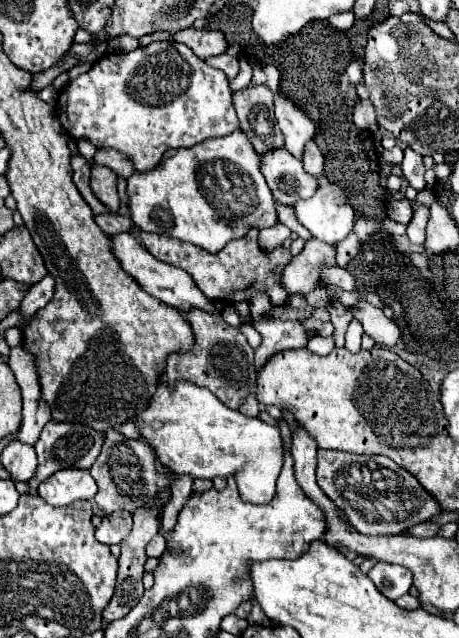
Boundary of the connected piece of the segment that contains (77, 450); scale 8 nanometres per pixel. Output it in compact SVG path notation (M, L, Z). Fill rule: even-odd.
M48 422L40 434L40 440L36 442L36 454L38 454L38 468L36 476L28 480L30 488L38 488L40 482L44 482L48 476L52 476L58 470L64 468L90 468L90 464L98 458L102 448L104 434L86 428L82 424L70 424L70 422Z

